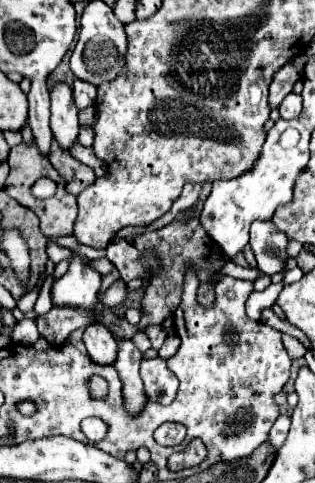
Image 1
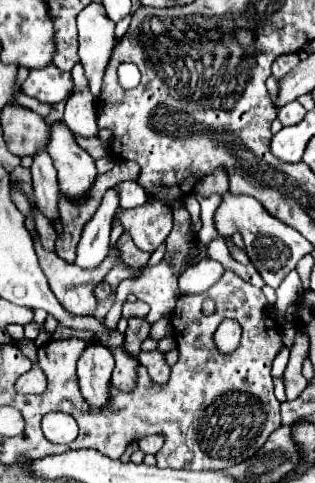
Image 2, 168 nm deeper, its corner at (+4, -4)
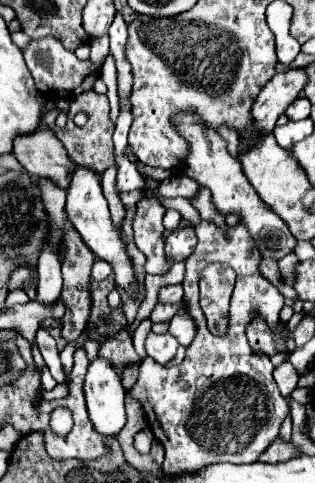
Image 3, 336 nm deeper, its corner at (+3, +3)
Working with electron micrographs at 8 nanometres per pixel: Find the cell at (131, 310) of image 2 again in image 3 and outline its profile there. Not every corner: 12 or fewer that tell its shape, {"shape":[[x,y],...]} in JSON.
{"shape":[[163,286],[159,302],[183,304],[183,286]]}

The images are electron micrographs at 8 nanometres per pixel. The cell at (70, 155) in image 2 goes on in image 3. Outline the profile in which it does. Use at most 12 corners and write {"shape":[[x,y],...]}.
{"shape":[[87,168],[67,188],[69,222],[115,284],[139,284],[123,232],[111,220],[101,180]]}

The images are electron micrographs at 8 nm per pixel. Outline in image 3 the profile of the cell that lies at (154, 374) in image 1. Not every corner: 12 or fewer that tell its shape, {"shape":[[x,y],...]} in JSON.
{"shape":[[149,332],[145,348],[155,362],[165,364],[175,356],[175,336]]}

